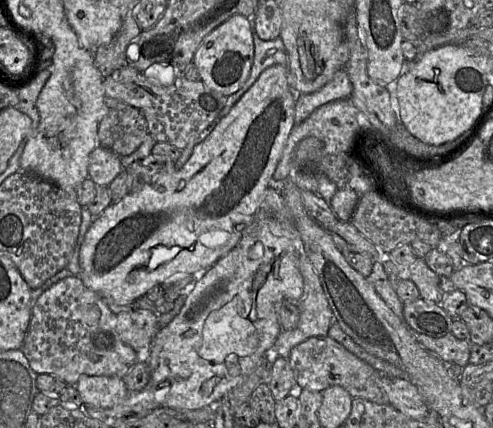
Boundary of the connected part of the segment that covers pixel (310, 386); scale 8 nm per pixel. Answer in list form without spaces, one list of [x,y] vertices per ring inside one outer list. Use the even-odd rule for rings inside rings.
[[[328,336],[310,337],[296,345],[291,350],[288,360],[294,372],[297,389],[322,392],[331,386],[340,386],[352,398],[363,398],[380,405],[389,404],[388,395],[383,387],[383,377],[386,376]]]

